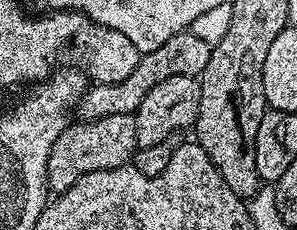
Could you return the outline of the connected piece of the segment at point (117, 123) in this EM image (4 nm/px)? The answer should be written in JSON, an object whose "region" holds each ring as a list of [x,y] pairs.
{"region":[[[133,114],[71,121],[64,132],[56,136],[52,152],[48,152],[46,185],[55,195],[60,195],[72,188],[72,184],[76,184],[80,176],[88,176],[88,172],[104,172],[127,165],[138,147]]]}

